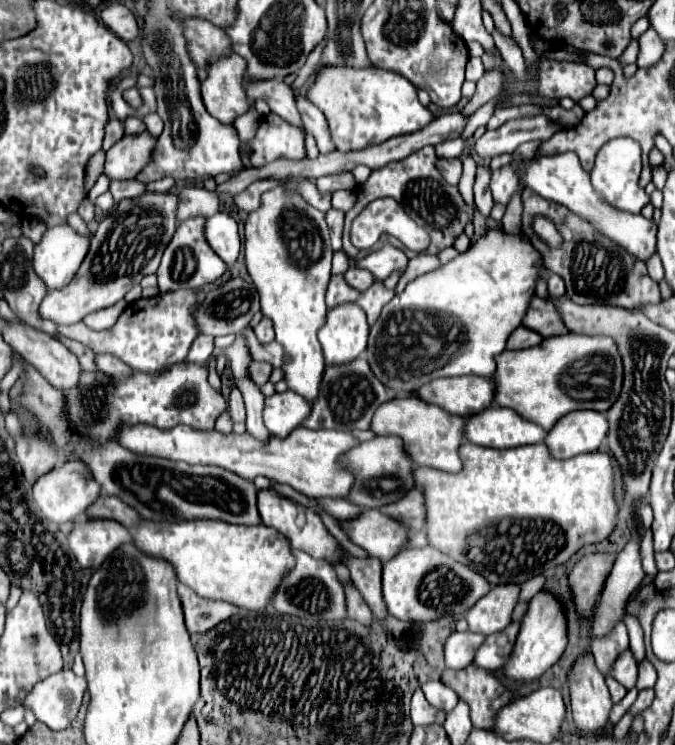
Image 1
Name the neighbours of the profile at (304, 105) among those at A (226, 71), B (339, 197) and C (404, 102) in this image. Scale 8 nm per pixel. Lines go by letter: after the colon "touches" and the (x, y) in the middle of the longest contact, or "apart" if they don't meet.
A: apart
B: apart
C: touches (325, 118)

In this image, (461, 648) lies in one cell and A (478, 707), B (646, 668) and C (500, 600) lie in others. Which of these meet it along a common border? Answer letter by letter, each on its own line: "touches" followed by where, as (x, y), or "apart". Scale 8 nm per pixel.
A: touches (459, 668)
B: apart
C: touches (476, 632)

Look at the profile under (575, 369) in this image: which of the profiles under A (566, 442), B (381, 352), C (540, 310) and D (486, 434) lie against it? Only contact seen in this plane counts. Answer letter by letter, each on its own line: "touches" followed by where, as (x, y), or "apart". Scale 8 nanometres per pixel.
A: touches (575, 410)
B: touches (495, 361)
C: touches (555, 335)
D: touches (521, 416)

